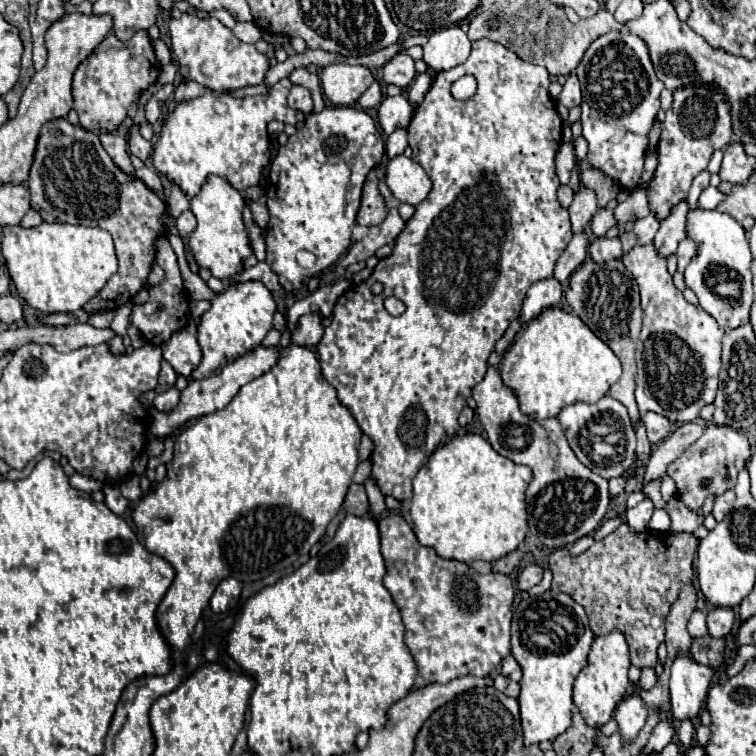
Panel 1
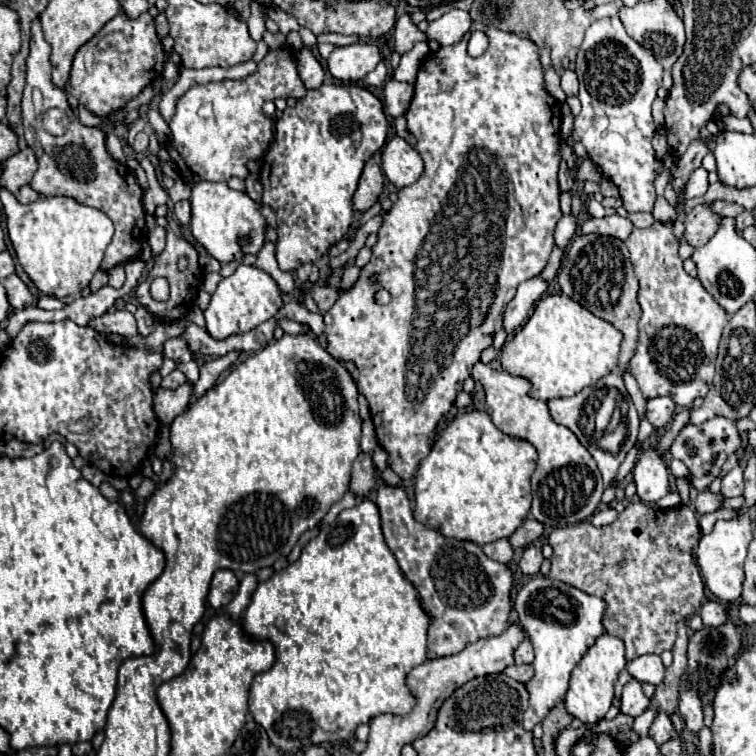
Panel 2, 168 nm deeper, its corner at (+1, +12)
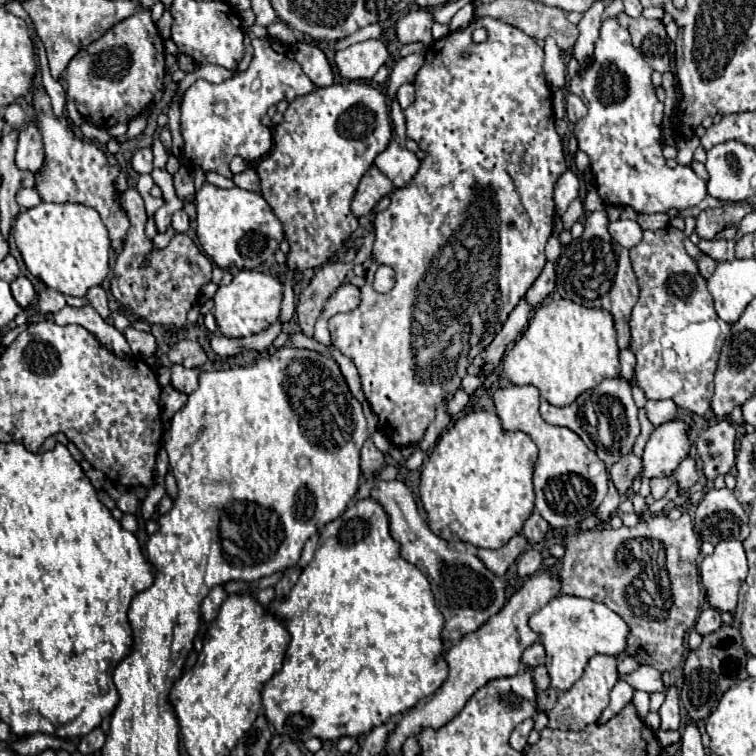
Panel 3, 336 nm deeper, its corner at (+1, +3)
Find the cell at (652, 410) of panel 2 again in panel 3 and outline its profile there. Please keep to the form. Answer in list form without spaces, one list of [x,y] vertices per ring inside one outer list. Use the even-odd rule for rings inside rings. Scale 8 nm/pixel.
[[[666,399],[666,401],[646,401],[644,409],[646,409],[646,415],[648,415],[648,419],[654,427],[660,427],[660,425],[676,419],[676,413],[678,413],[678,407],[670,399]]]

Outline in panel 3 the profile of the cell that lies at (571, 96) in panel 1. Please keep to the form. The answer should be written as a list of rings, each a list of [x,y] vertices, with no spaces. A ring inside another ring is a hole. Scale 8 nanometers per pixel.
[[[566,93],[566,115],[572,123],[576,123],[578,119],[582,119],[586,115],[586,105],[574,93]]]

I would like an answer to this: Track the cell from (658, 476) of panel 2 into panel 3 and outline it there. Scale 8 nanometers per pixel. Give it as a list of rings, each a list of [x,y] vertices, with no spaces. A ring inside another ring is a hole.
[[[670,421],[652,431],[642,463],[642,477],[668,477],[678,467],[678,463],[688,455],[688,425],[684,421]]]

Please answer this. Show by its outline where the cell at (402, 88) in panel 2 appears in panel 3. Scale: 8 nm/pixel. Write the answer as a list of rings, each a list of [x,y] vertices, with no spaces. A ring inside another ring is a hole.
[[[402,85],[400,89],[398,89],[398,103],[400,103],[400,107],[402,109],[406,109],[412,101],[414,101],[414,85]]]

